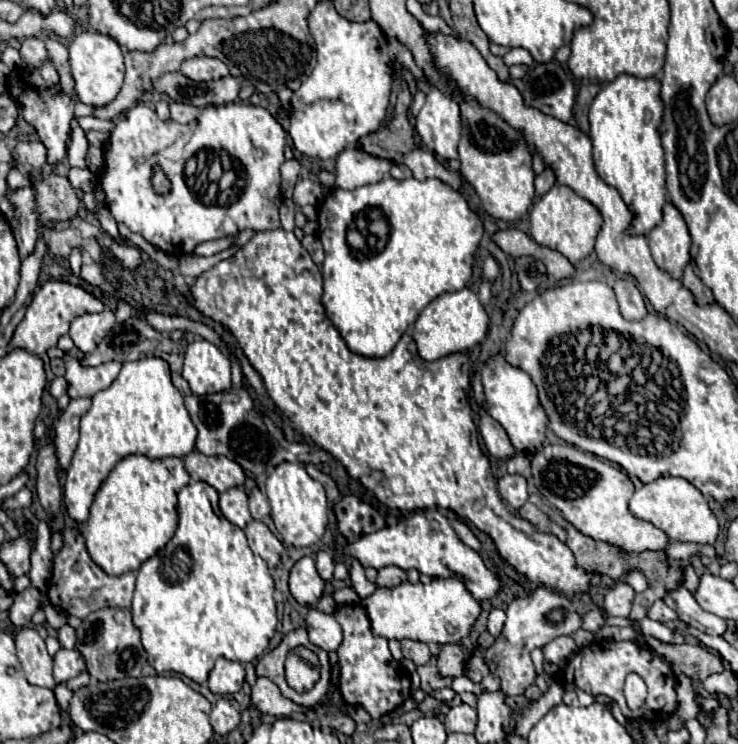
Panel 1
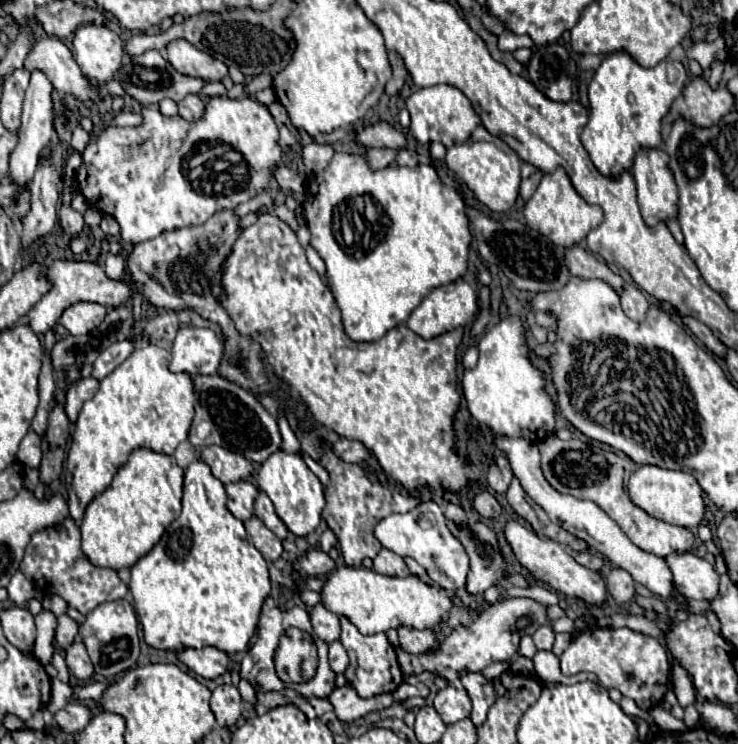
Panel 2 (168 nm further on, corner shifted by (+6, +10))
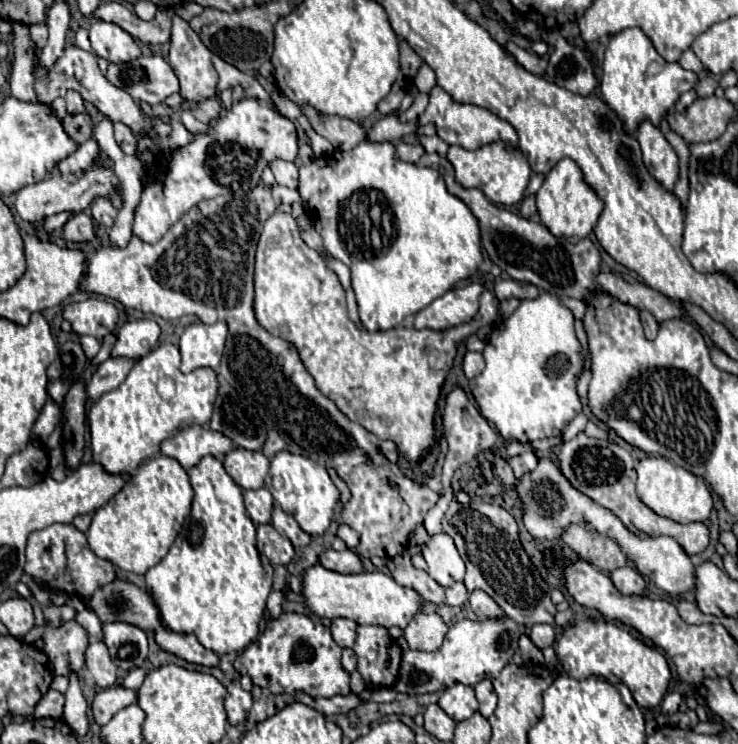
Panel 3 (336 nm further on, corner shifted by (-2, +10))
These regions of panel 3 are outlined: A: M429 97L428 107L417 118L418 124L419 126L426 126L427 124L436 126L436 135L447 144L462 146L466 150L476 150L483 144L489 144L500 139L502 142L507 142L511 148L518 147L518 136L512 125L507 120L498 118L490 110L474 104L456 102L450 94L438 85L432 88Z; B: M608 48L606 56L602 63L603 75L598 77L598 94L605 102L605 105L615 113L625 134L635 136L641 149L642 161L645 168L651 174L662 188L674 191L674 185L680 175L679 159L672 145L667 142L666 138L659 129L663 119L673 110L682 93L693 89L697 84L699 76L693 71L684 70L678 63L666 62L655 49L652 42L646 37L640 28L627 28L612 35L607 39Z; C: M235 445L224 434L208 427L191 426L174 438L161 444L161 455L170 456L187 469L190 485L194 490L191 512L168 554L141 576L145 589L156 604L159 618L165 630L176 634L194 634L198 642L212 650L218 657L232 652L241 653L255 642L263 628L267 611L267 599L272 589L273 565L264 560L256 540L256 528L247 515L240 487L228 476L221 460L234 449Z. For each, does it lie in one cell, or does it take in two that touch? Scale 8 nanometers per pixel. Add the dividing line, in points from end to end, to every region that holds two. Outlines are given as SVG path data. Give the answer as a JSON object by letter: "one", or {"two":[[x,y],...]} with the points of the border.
{"A":"one","B":{"two":[[658,127],[649,120],[645,120],[638,127],[634,135]]},"C":{"two":[[220,461],[216,457],[206,455],[187,469]]}}

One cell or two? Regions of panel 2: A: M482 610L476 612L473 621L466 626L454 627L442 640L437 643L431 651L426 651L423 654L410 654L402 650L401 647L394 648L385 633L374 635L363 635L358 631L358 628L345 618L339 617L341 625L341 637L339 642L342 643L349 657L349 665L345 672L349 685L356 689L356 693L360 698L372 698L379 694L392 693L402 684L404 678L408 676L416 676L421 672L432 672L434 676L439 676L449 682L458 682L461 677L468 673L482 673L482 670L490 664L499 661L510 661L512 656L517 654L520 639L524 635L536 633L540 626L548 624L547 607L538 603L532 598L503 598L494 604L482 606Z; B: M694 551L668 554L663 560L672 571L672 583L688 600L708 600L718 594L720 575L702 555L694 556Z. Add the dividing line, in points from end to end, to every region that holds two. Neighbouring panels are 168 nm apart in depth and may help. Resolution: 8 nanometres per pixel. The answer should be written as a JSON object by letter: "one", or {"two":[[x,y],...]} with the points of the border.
{"A":{"two":[[395,648],[396,659],[403,678]]},"B":"one"}

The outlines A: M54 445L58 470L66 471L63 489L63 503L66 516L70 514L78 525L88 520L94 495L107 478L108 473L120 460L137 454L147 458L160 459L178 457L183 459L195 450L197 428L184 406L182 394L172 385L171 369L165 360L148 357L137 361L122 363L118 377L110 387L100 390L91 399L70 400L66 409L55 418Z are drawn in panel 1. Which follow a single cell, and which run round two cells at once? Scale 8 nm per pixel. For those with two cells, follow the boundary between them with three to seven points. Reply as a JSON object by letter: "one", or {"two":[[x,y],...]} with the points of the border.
{"A":{"two":[[91,399],[89,407],[79,419],[78,441],[66,470]]}}

